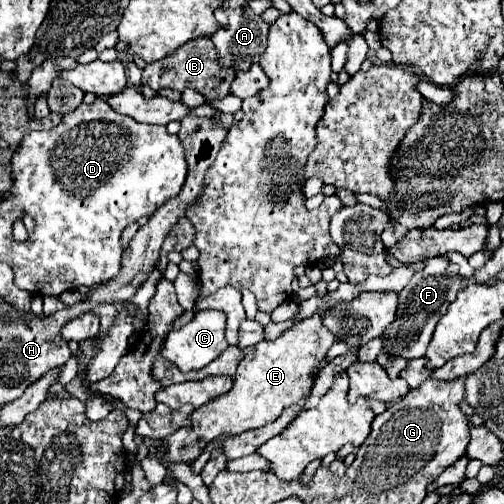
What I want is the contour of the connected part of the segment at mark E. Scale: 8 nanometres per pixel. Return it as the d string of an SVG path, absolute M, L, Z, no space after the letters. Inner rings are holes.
M321 313L297 323L275 341L257 343L253 353L243 357L237 365L231 391L195 409L191 413L191 427L181 427L173 435L157 441L149 449L149 457L159 451L159 445L165 445L167 451L161 457L161 463L193 463L217 437L233 437L241 435L243 431L273 423L285 407L309 395L313 387L313 367L325 359L325 353L333 343L335 337L321 325Z

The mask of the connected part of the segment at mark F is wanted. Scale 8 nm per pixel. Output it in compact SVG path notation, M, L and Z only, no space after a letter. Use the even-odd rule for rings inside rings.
M443 255L427 259L425 269L421 273L415 273L409 285L399 293L399 307L397 307L395 323L391 323L391 327L387 327L387 331L383 333L383 353L385 355L403 357L407 361L425 355L425 349L431 341L437 321L443 317L447 307L453 303L455 295L463 287L467 287L467 281L461 275L447 273L449 263L451 261Z

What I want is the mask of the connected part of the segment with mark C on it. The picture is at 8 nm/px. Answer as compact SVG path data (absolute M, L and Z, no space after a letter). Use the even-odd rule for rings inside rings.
M199 311L199 313L195 313L195 317L187 325L173 327L169 331L163 351L161 351L161 357L165 361L173 363L181 373L189 373L189 371L197 371L197 369L203 369L205 365L209 365L225 349L227 349L225 315L219 311Z

